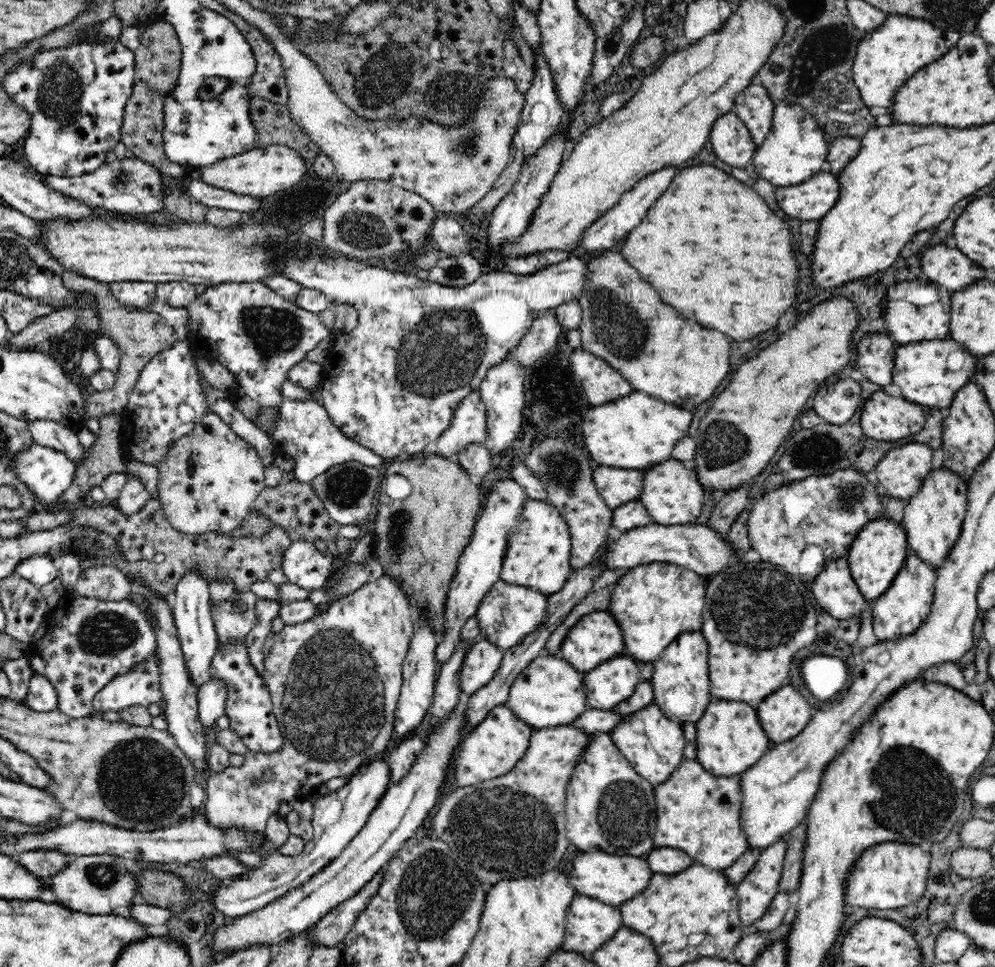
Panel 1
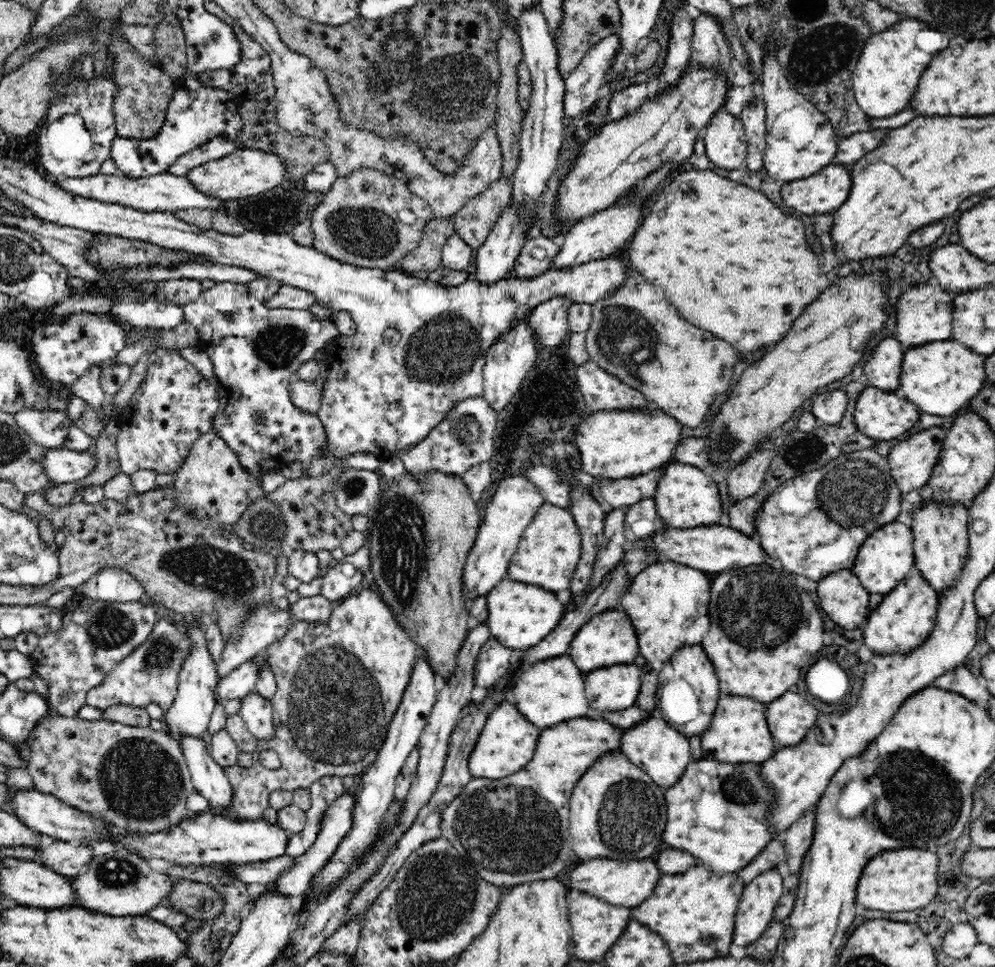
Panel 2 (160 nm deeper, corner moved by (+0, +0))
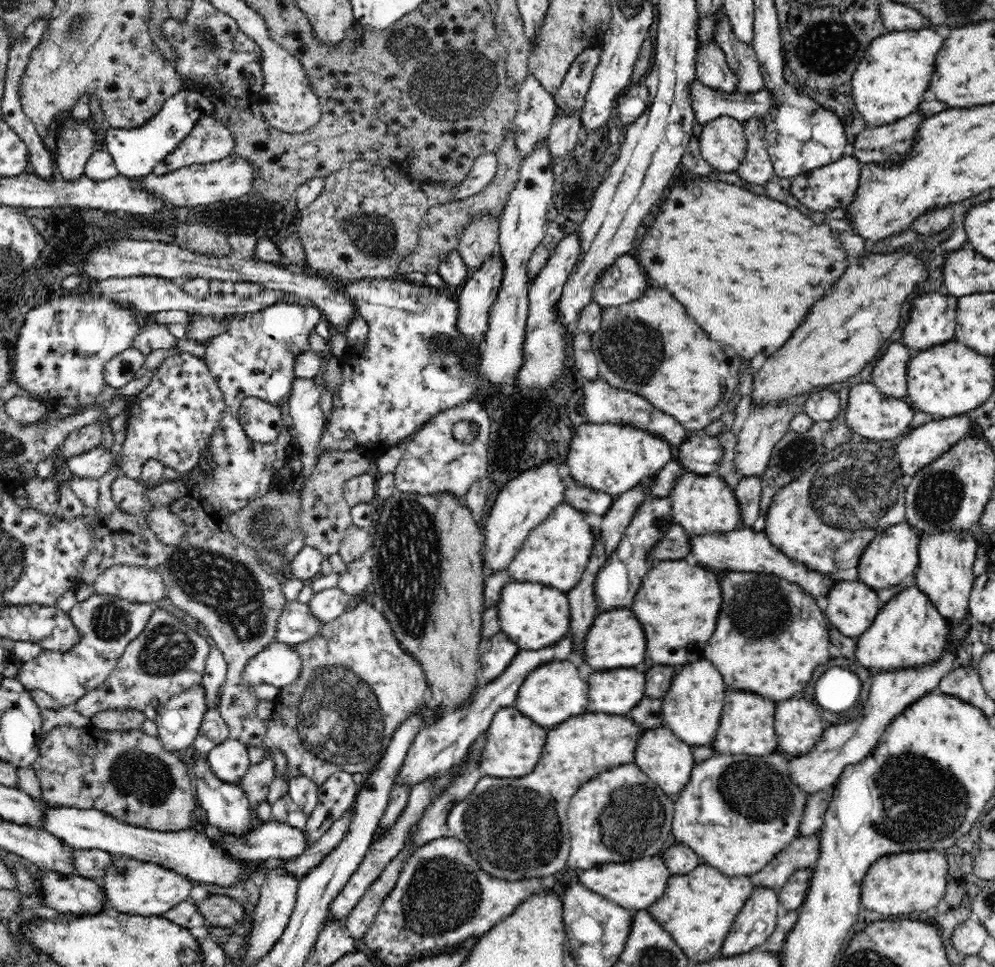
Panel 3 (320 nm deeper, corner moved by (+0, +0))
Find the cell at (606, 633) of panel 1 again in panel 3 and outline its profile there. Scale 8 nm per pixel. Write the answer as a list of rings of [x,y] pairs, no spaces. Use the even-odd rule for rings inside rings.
[[[628,608],[614,609],[600,614],[592,622],[590,632],[586,632],[584,644],[585,666],[594,670],[608,670],[620,668],[635,668],[646,660],[646,644],[644,644],[644,628],[636,620],[634,612]]]

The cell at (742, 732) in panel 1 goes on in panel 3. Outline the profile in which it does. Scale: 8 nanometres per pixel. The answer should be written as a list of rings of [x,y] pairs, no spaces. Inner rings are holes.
[[[728,692],[724,700],[724,710],[721,712],[720,724],[717,728],[716,736],[712,740],[713,751],[717,750],[720,754],[728,755],[754,755],[766,756],[778,751],[776,734],[774,728],[774,702],[764,700],[762,696],[752,696],[750,692]]]

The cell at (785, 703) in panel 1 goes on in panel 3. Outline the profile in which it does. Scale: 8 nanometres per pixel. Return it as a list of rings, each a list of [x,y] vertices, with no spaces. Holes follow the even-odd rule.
[[[790,698],[776,704],[774,726],[778,736],[778,751],[789,757],[809,752],[820,740],[828,722],[822,720],[818,706],[806,700]]]

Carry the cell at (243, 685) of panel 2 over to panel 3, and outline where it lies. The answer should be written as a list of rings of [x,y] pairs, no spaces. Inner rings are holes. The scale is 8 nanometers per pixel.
[[[280,642],[270,643],[250,660],[242,677],[255,687],[271,684],[280,689],[282,685],[294,682],[300,673],[301,660],[293,646]]]

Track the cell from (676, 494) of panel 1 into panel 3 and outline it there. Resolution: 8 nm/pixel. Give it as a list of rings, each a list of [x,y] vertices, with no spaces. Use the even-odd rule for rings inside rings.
[[[685,471],[680,473],[669,490],[669,512],[672,523],[680,525],[692,535],[730,532],[742,528],[742,518],[735,492],[716,474]]]

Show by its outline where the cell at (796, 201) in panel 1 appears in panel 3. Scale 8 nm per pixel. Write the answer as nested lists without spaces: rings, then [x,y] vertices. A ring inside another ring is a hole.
[[[842,157],[814,171],[808,171],[803,175],[792,179],[790,192],[804,202],[810,210],[816,212],[830,212],[837,208],[846,209],[856,196],[857,186],[860,179],[861,162],[854,157]]]

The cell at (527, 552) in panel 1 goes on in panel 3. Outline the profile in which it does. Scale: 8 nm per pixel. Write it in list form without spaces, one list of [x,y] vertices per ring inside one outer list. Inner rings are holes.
[[[568,503],[554,508],[548,517],[533,528],[518,549],[507,571],[512,580],[540,583],[546,587],[569,591],[574,588],[582,574],[588,558],[592,556],[592,526],[585,520],[585,514]]]

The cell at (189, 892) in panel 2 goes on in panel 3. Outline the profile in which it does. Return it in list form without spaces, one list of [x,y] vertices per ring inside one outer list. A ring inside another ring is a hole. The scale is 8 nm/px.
[[[208,896],[199,903],[198,911],[207,925],[222,928],[233,928],[247,919],[242,906],[230,896]]]

